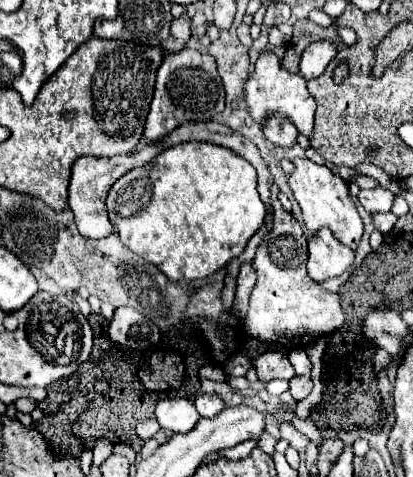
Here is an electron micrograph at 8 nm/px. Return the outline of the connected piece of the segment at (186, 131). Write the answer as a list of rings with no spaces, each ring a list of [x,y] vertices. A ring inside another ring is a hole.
[[[193,122],[193,124],[183,124],[179,128],[175,128],[173,132],[169,132],[167,136],[163,136],[161,140],[157,140],[159,148],[169,148],[181,142],[189,142],[189,140],[199,140],[199,142],[211,142],[217,146],[225,146],[229,150],[233,150],[235,154],[243,156],[245,160],[249,160],[259,176],[259,194],[263,204],[267,206],[269,200],[269,186],[273,182],[273,176],[269,172],[269,168],[265,166],[265,162],[261,160],[259,150],[255,148],[255,144],[251,140],[247,140],[245,136],[233,132],[229,126],[225,124],[217,124],[217,122]]]

